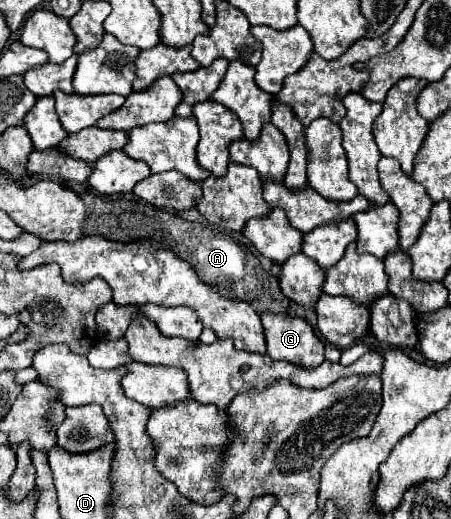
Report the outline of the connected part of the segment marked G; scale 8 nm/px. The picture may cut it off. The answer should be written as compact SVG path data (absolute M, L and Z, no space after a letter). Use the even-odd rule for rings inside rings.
M262 314L268 356L288 360L300 368L316 368L324 362L324 344L302 318Z

